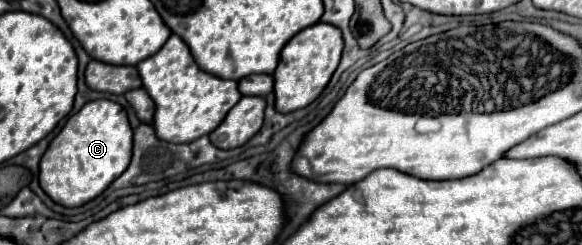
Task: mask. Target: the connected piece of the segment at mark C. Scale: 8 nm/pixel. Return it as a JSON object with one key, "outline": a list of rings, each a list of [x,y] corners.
{"outline":[[[109,99],[89,101],[53,137],[39,163],[41,189],[63,207],[79,207],[103,193],[131,161],[133,131],[125,109]]]}

